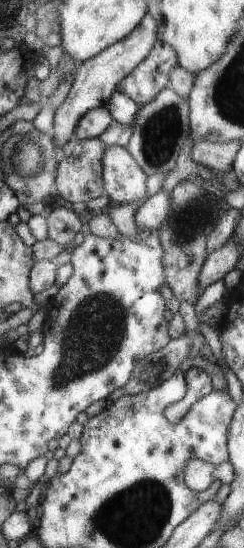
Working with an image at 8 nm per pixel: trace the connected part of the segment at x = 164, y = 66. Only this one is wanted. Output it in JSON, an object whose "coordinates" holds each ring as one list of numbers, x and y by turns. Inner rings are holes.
{"coordinates":[[159,41,149,55,116,87,140,108,151,103,169,82,169,72,177,66,175,48]]}

